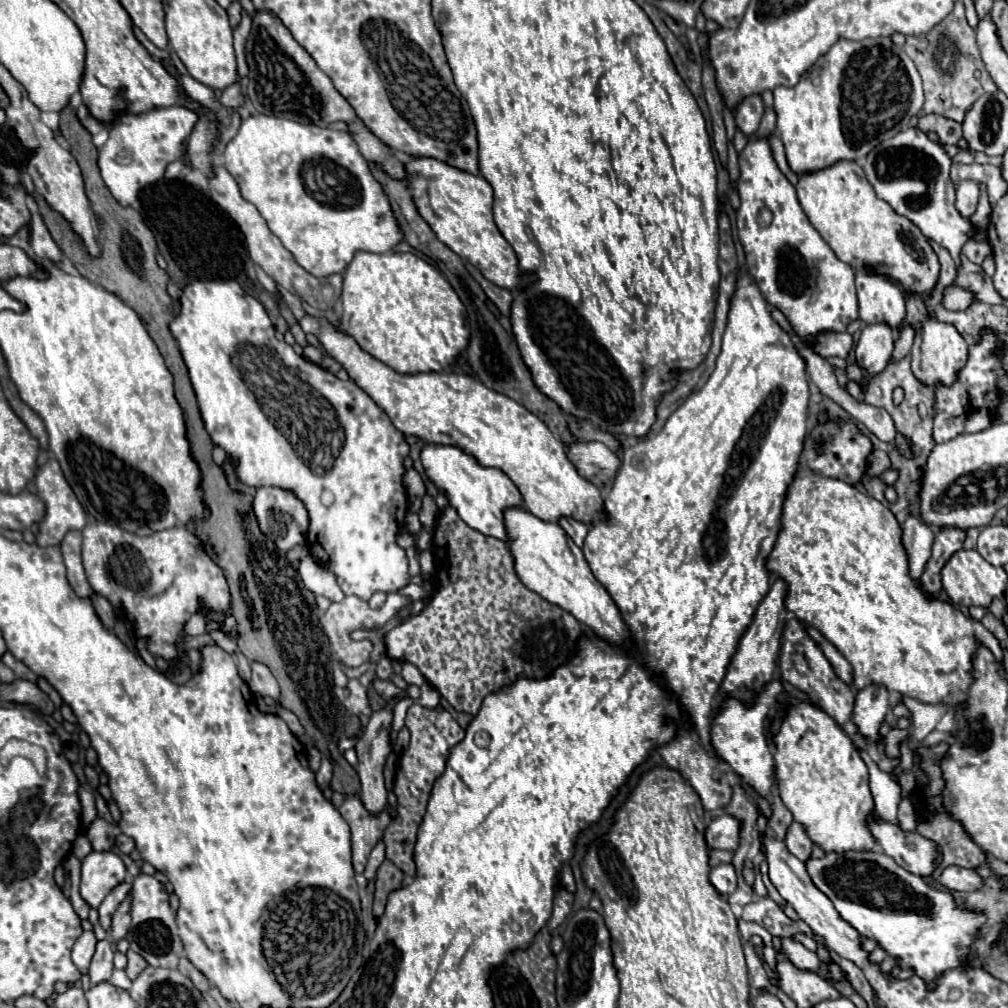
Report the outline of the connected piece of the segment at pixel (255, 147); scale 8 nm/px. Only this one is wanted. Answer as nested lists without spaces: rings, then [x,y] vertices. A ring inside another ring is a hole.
[[[257,114],[243,120],[237,136],[225,148],[223,162],[237,180],[243,198],[259,210],[269,230],[279,236],[295,260],[317,278],[343,274],[355,252],[389,252],[403,242],[403,232],[393,216],[387,194],[373,178],[369,164],[347,132]]]

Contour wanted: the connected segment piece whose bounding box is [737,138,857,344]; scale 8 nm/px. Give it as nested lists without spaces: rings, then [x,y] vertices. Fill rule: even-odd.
[[[749,138],[745,150],[739,154],[739,166],[739,242],[745,250],[749,274],[757,282],[763,298],[787,316],[795,334],[799,334],[805,344],[819,332],[845,332],[847,326],[857,320],[855,270],[841,262],[811,226],[797,200],[795,186],[777,168],[767,138]],[[763,208],[771,210],[773,220],[761,228],[757,226],[757,214]]]

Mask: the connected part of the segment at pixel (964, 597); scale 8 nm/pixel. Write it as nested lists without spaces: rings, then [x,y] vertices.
[[[961,548],[941,568],[941,582],[943,582],[943,590],[947,592],[947,596],[951,598],[953,604],[987,608],[993,598],[1001,598],[1005,594],[1007,574],[1003,568],[997,568],[997,566],[989,564],[987,560],[983,560],[977,550]]]

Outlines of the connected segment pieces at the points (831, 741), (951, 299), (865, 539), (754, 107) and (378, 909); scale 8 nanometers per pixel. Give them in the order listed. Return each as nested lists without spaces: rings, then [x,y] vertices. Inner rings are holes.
[[[787,694],[779,702],[789,704],[781,730],[773,736],[775,776],[783,804],[823,852],[873,850],[877,842],[869,830],[869,820],[875,816],[869,772],[851,738],[823,710],[805,702],[797,704]]]
[[[953,285],[945,290],[945,306],[949,306],[951,310],[965,310],[973,300],[975,296],[960,286]]]
[[[799,468],[787,488],[781,530],[765,562],[767,570],[787,582],[785,608],[803,624],[815,626],[853,666],[855,688],[883,684],[887,690],[917,698],[925,704],[963,702],[971,686],[971,660],[977,642],[987,646],[999,662],[1003,650],[997,638],[977,620],[965,618],[951,604],[927,596],[907,572],[907,554],[901,544],[901,526],[895,516],[855,486]]]
[[[749,96],[735,108],[735,124],[745,136],[753,136],[759,128],[761,116],[765,112],[765,106],[761,102],[761,96]]]
[[[383,860],[383,864],[377,868],[375,878],[375,900],[373,900],[373,916],[381,916],[385,910],[385,900],[389,892],[403,886],[403,872],[391,864],[391,860]]]

